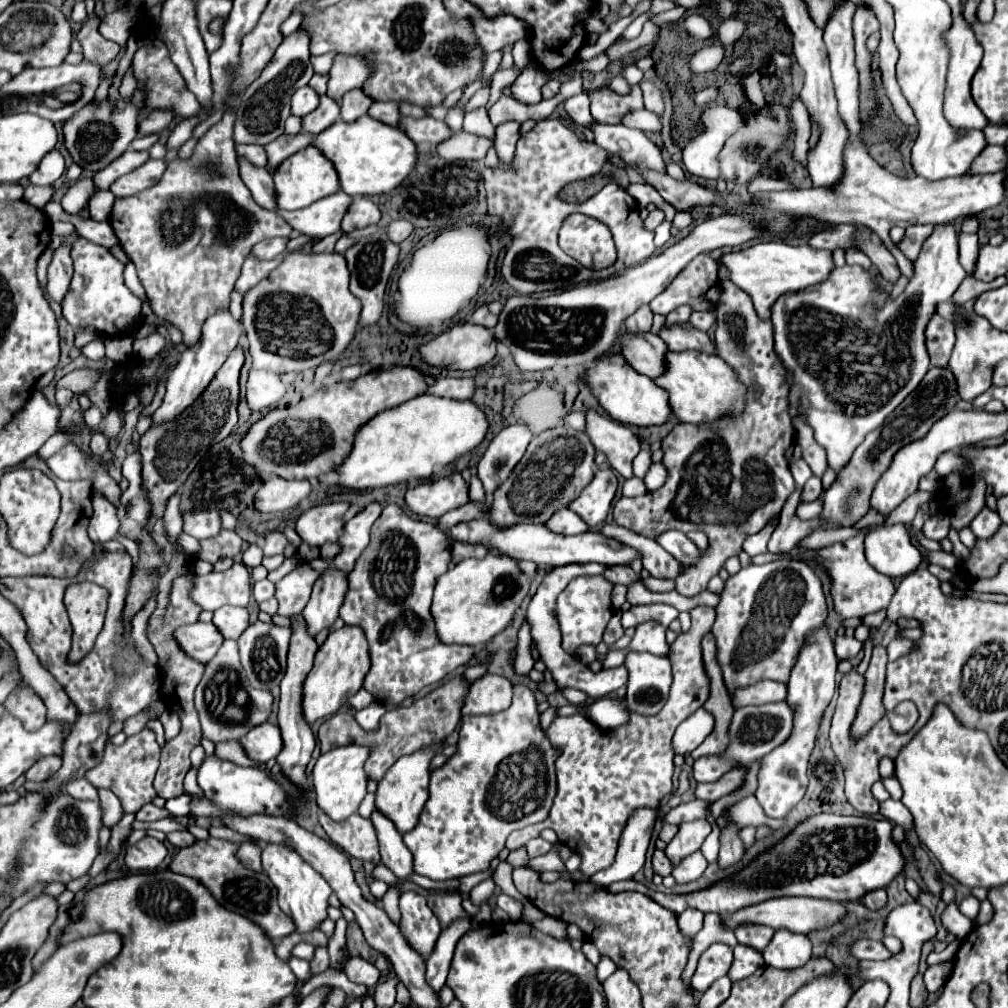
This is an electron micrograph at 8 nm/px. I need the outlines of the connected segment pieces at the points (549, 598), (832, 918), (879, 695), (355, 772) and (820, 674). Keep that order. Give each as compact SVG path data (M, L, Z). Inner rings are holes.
M583 563L583 565L565 565L565 567L555 567L539 585L535 597L529 603L527 609L527 623L531 627L531 639L535 643L535 647L539 647L539 657L545 661L547 669L553 673L553 680L559 689L576 688L581 691L595 691L595 697L605 697L611 691L617 691L619 687L623 687L627 683L627 669L615 667L615 669L603 669L601 673L593 673L587 665L579 663L573 655L567 655L559 643L559 625L555 619L555 599L559 597L559 593L579 575L599 575L603 573L605 567L599 563Z
M779 897L779 899L769 899L757 905L749 905L743 907L741 911L731 913L727 919L723 919L725 929L735 931L733 927L739 927L739 923L763 923L767 927L777 929L787 929L793 933L809 933L813 929L821 929L827 925L833 925L835 921L839 921L845 915L845 909L841 903L833 903L827 899L813 899L813 897Z
M883 645L873 647L873 657L869 669L865 671L865 693L859 703L859 711L855 723L851 725L851 739L863 739L871 725L875 725L887 711L883 711L883 675L887 667L887 649Z
M345 745L345 747L337 747L325 755L321 755L313 767L311 779L313 779L313 787L317 793L317 805L321 807L321 811L333 819L333 821L343 821L349 815L357 813L361 799L367 793L367 777L363 771L363 765L369 757L369 747L365 745Z
M823 623L821 627L809 631L803 651L799 653L799 659L797 659L795 667L791 669L791 679L789 679L787 699L797 709L793 733L779 749L773 749L769 755L765 755L761 759L759 787L755 791L755 797L761 803L767 817L773 817L773 819L785 817L805 795L805 789L809 785L809 779L807 779L809 753L815 745L815 735L817 735L817 727L823 717L823 711L829 705L829 701L837 689L837 685L835 685L837 663L839 663L839 659L833 653L829 625Z

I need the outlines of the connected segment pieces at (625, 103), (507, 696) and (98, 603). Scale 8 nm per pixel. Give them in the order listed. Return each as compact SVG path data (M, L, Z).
M601 87L589 89L587 95L591 99L591 115L599 123L619 123L627 111L643 107L641 89L635 95L619 95L609 87Z
M485 673L481 679L469 685L461 713L491 715L491 713L503 711L511 705L511 695L513 695L513 689L507 677Z
M92 582L76 583L66 589L64 604L69 619L73 621L73 649L67 661L77 663L91 651L103 627L107 591Z

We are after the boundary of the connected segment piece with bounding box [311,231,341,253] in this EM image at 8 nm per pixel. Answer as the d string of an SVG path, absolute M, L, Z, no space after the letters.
M341 231L339 233L335 233L335 235L331 235L331 237L325 237L323 241L319 241L311 251L313 253L321 253L321 251L333 251L333 247L335 247L335 241L341 237Z

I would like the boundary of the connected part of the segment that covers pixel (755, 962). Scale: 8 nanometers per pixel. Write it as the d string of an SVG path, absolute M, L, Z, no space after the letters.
M737 945L735 949L735 959L733 959L733 965L727 973L727 977L737 983L741 979L747 979L749 975L753 975L753 971L757 971L759 967L763 967L763 955L747 945Z

